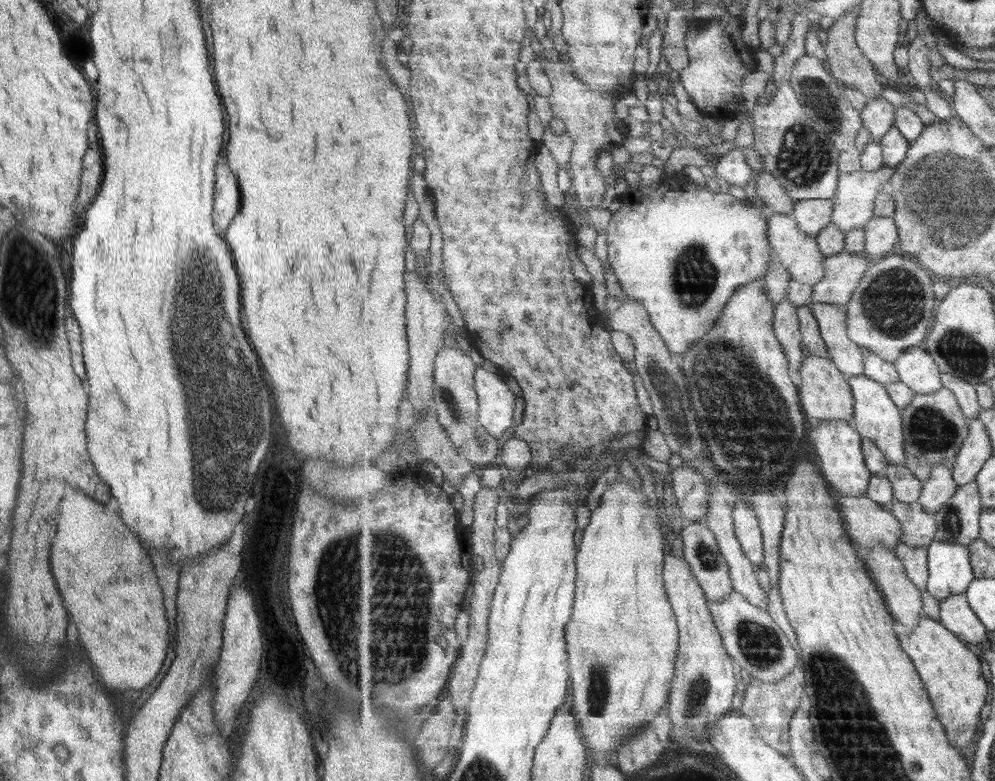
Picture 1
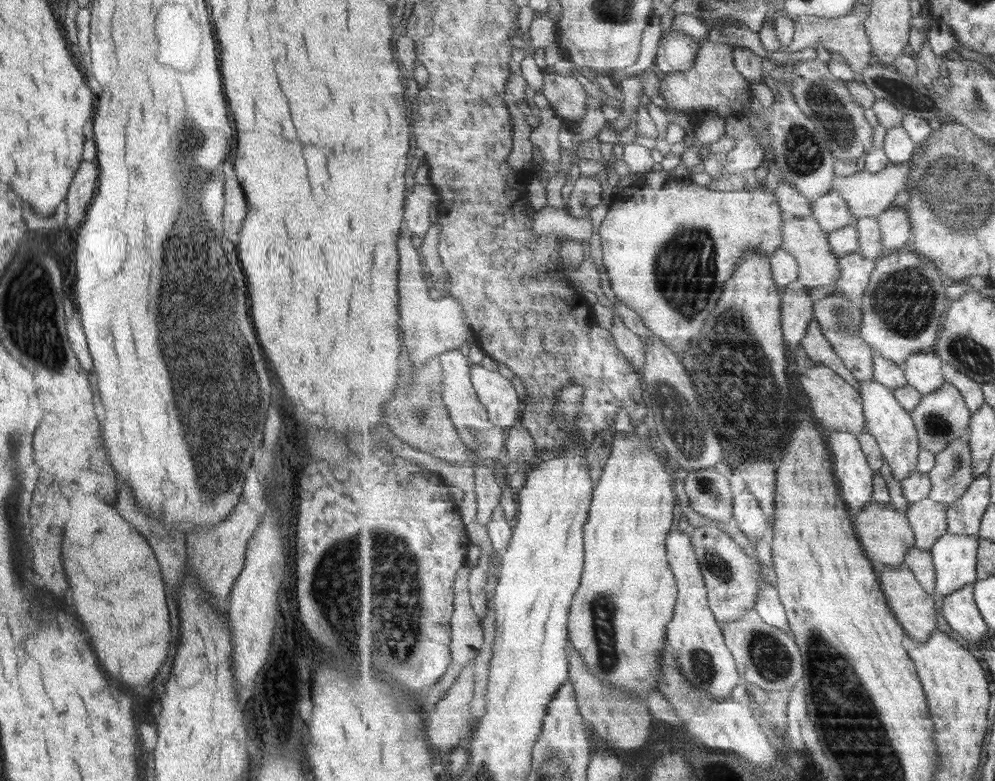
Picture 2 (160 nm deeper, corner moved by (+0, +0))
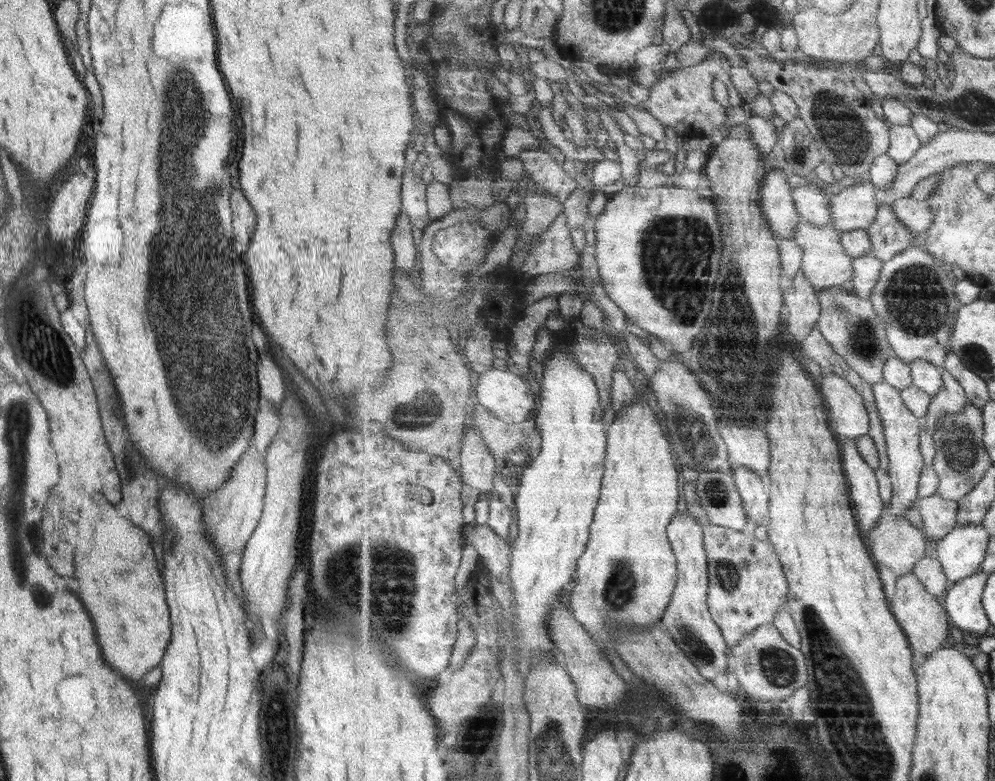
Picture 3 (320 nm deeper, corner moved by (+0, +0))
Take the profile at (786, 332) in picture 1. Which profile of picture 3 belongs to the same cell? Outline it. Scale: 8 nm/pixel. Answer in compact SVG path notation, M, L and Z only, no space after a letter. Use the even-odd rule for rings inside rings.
M803 270L797 273L791 286L785 289L784 302L789 309L786 331L797 342L802 342L817 327L822 307L814 283Z

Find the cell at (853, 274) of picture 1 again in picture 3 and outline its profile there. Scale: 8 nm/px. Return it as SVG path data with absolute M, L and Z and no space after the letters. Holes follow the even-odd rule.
M874 254L854 258L853 262L855 274L852 293L859 298L871 299L874 288L879 284L884 262Z

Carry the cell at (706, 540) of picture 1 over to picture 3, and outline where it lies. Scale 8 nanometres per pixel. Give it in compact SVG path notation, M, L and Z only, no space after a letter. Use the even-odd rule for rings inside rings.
M710 524L704 527L704 538L710 575L708 605L727 644L737 646L759 626L774 622L777 613L787 605L790 586L769 540L758 540L748 532Z

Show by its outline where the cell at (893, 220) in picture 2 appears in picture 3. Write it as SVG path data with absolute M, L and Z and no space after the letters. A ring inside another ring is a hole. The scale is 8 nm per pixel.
M900 198L892 204L892 209L910 233L917 236L927 234L935 222L935 213L928 200Z

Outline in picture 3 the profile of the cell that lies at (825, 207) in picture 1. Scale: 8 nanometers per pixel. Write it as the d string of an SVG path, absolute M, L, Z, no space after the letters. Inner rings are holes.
M865 179L860 184L847 183L845 187L830 197L833 226L839 232L868 228L876 221L879 203L876 186Z

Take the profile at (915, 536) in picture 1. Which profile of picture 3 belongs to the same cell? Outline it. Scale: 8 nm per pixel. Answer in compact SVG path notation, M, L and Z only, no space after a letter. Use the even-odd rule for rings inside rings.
M939 494L919 499L918 508L922 516L923 531L929 541L939 542L958 525L959 505L958 501L947 500Z

